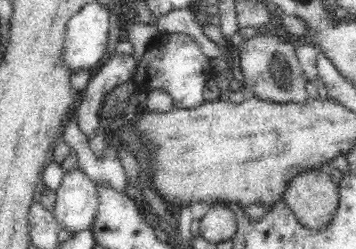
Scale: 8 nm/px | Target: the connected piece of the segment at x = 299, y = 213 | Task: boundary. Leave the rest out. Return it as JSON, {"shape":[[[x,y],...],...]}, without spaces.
{"shape":[[[327,167],[303,171],[287,183],[284,199],[303,227],[311,230],[323,229],[339,206],[339,184],[331,180]]]}

